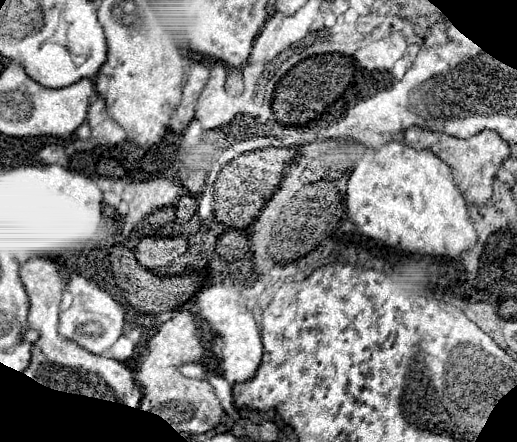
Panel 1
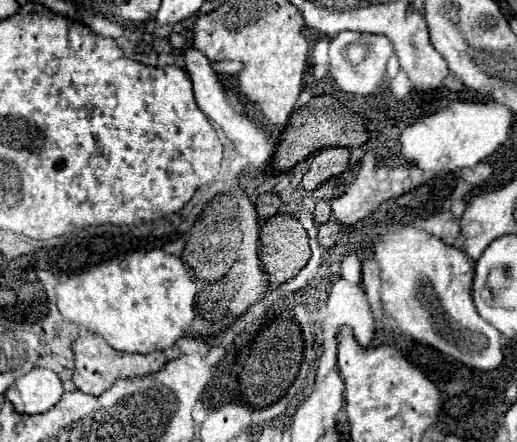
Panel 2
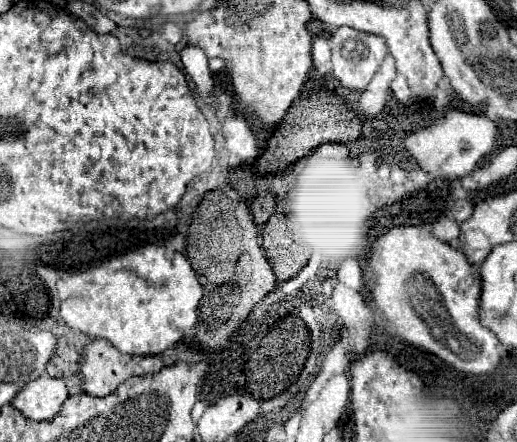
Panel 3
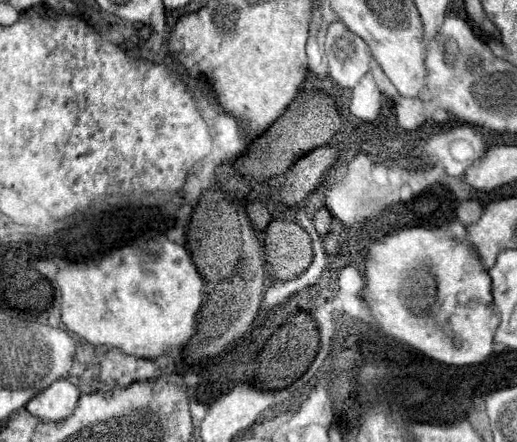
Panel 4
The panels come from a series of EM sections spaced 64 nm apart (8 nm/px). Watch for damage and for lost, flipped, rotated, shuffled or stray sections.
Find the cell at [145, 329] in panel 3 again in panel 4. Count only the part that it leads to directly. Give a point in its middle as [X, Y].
[145, 297]

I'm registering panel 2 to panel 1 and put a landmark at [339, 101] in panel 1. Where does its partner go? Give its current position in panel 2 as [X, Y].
[238, 364]

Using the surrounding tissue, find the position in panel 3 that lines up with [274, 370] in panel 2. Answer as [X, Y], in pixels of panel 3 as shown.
[277, 366]

